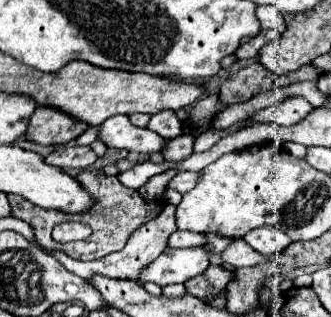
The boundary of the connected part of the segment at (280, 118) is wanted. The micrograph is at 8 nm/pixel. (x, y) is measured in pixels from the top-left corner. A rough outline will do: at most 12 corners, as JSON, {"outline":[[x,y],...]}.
{"outline":[[303,97],[257,111],[257,121],[289,125],[301,123],[315,107]]}

